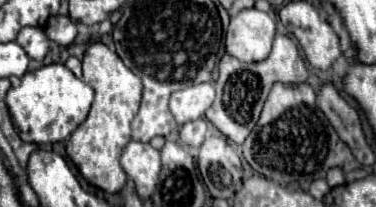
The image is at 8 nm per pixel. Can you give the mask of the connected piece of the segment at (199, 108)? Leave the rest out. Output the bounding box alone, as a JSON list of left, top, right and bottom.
[170,82,214,126]

